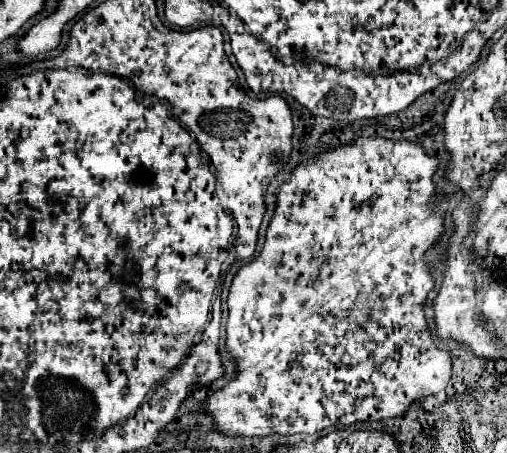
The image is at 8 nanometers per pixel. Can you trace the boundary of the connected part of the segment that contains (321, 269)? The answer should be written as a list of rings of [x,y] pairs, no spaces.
[[[357,138],[353,140],[351,144],[347,146],[339,146],[339,148],[333,148],[329,150],[327,154],[319,156],[319,158],[305,158],[293,172],[291,172],[291,178],[277,190],[277,208],[275,208],[275,216],[267,228],[267,238],[265,238],[265,246],[261,250],[261,254],[251,260],[249,264],[241,266],[241,270],[237,272],[237,276],[233,278],[233,284],[231,284],[231,290],[229,290],[229,298],[227,298],[227,306],[229,306],[229,318],[227,318],[227,350],[231,352],[231,356],[237,360],[237,378],[233,382],[229,382],[225,388],[221,388],[219,392],[211,394],[209,400],[205,402],[205,412],[209,412],[217,424],[217,428],[223,432],[223,434],[231,434],[231,436],[269,436],[269,434],[315,434],[323,428],[329,428],[329,426],[349,426],[353,422],[373,422],[373,420],[385,420],[385,418],[393,418],[393,416],[399,416],[401,412],[405,412],[409,408],[409,404],[413,400],[421,400],[425,396],[431,396],[431,394],[437,394],[439,390],[443,390],[451,378],[451,354],[445,352],[445,350],[437,350],[437,346],[433,344],[431,340],[431,332],[427,328],[427,322],[425,322],[425,314],[423,314],[423,302],[429,294],[429,290],[433,288],[433,278],[431,278],[431,272],[427,268],[427,260],[425,258],[425,252],[429,250],[429,246],[433,246],[433,242],[439,238],[439,234],[443,232],[443,214],[445,214],[445,204],[441,204],[439,210],[433,210],[429,208],[429,202],[435,200],[435,188],[433,188],[433,182],[431,182],[431,176],[435,174],[439,162],[437,158],[431,158],[425,154],[425,150],[419,146],[419,144],[413,144],[413,142],[389,142],[385,138]]]

